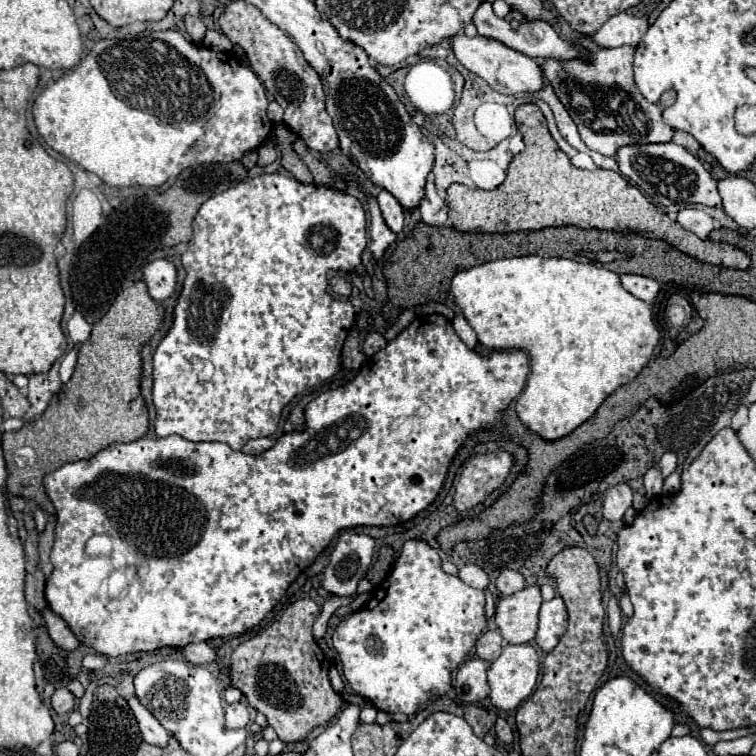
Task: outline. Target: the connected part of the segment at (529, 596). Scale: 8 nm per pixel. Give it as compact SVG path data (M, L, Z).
M534 585L524 587L518 593L502 597L496 603L494 621L508 643L530 643L538 629L538 609L542 597Z

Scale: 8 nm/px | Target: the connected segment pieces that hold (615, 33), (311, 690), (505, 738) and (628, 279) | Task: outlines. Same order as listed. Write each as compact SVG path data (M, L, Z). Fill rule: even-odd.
M618 13L608 19L592 39L600 47L622 47L622 45L638 45L644 33L648 31L648 21L644 17L634 17L628 13Z
M312 599L294 601L292 605L288 605L288 609L284 611L284 615L278 621L274 621L270 627L266 627L262 633L248 639L240 647L236 647L232 653L232 669L230 669L232 685L244 693L244 697L256 711L260 711L268 717L270 727L274 727L278 737L286 743L302 741L312 729L324 727L340 711L340 695L330 685L331 663L322 653L322 649L318 647L318 643L314 641L314 635L312 635L312 623L316 621L318 613L320 613L320 609Z
M498 719L498 721L496 721L494 733L496 733L496 737L498 737L502 743L512 743L512 739L514 739L512 729L510 729L510 725L508 725L504 719Z
M620 275L620 283L628 293L632 293L634 297L638 297L650 305L654 303L658 289L660 289L660 285L654 279L644 277L644 275Z

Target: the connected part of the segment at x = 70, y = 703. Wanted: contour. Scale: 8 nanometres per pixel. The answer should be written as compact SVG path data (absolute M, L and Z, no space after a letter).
M60 689L52 695L52 707L56 713L68 713L74 709L74 695L68 689Z

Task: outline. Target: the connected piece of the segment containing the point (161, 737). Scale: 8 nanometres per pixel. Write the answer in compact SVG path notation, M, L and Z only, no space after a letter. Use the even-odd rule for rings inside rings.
M132 697L128 703L130 703L130 707L134 711L134 717L136 717L138 725L140 725L142 739L146 743L150 743L150 745L166 747L168 745L168 739L170 739L170 733L164 727L160 727L160 723L156 721L156 717L148 709L140 707L140 701L136 697Z

